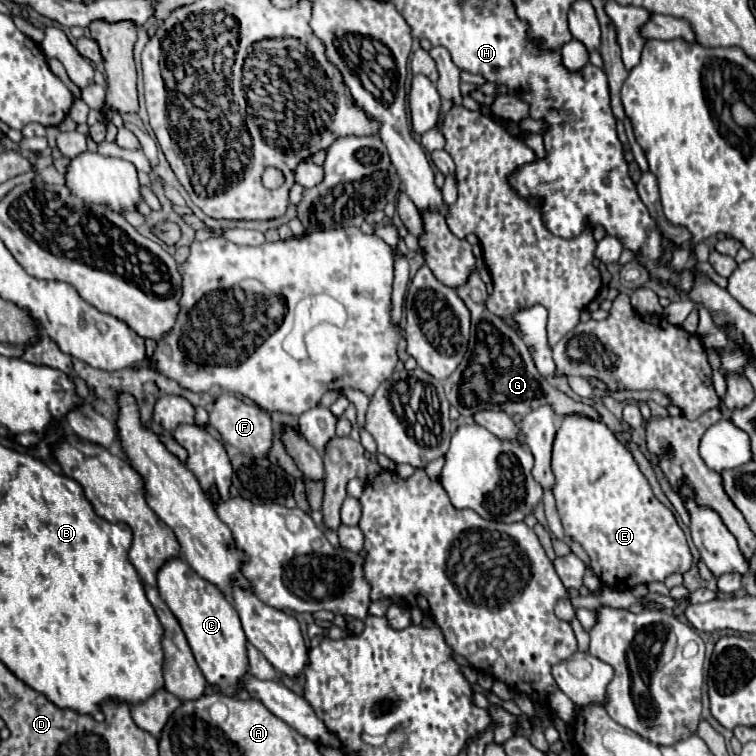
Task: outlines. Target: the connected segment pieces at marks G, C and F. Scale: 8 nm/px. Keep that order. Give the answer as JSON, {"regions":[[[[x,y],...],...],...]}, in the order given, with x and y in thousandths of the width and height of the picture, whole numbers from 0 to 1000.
{"regions":[[[[631,360],[623,362],[623,370],[618,370],[615,378],[604,381],[607,394],[615,399],[615,405],[623,413],[623,450],[620,463],[612,474],[612,479],[604,484],[604,489],[589,503],[589,521],[594,534],[615,553],[626,553],[634,542],[663,542],[673,550],[687,548],[694,550],[705,540],[716,534],[729,534],[731,542],[739,550],[747,548],[774,548],[779,553],[792,556],[792,548],[769,532],[755,529],[737,513],[731,513],[708,487],[705,474],[689,450],[689,444],[676,437],[663,421],[649,415],[642,407],[644,384],[639,370]]],[[[226,738],[226,743],[221,743],[216,754],[210,754],[208,780],[216,796],[237,820],[274,902],[292,907],[300,918],[319,913],[319,897],[329,884],[324,857],[327,844],[308,799],[295,791],[295,786],[290,786],[287,775],[279,775],[279,770],[263,765],[263,759],[258,759],[258,754],[253,754],[253,749],[247,749],[242,738]]],[[[292,521],[284,526],[282,545],[276,545],[276,561],[295,577],[300,587],[313,593],[321,601],[329,601],[335,606],[351,603],[361,585],[361,561],[351,542],[345,542],[337,534],[324,534],[321,529],[311,526],[308,521]]]]}

